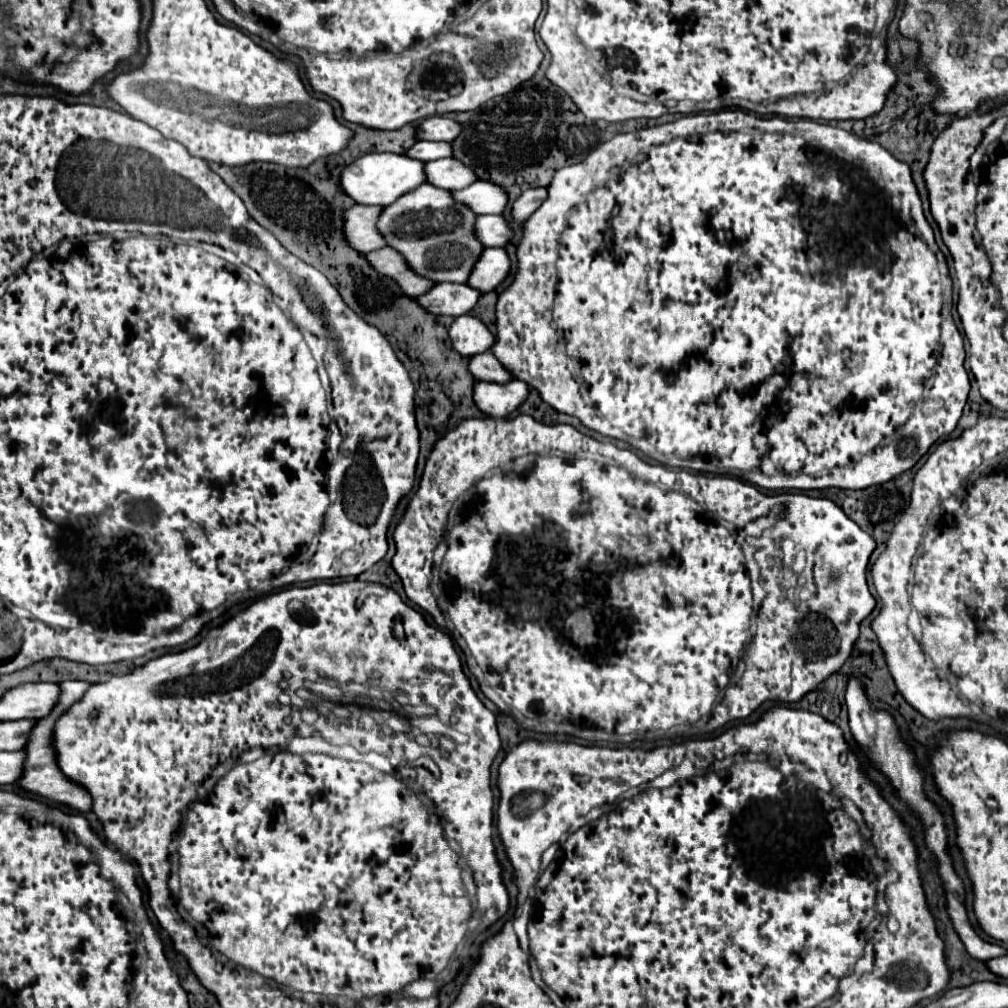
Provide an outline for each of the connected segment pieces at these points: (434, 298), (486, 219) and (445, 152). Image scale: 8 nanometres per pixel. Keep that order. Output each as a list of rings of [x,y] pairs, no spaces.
[[[439,283],[433,285],[427,293],[419,295],[415,301],[419,307],[429,311],[431,315],[451,315],[459,317],[469,313],[479,299],[479,291],[471,291],[471,287],[457,283]]]
[[[479,215],[473,233],[483,247],[503,247],[511,239],[511,223],[501,215]]]
[[[417,141],[411,149],[405,151],[407,157],[419,159],[423,163],[437,161],[443,157],[451,157],[451,145],[449,143],[431,143],[431,141]]]

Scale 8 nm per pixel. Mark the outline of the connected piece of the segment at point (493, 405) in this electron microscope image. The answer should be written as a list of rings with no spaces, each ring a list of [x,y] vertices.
[[[511,379],[509,383],[487,383],[475,381],[473,383],[473,401],[485,415],[491,417],[507,417],[511,411],[519,407],[529,395],[529,387],[519,381]]]

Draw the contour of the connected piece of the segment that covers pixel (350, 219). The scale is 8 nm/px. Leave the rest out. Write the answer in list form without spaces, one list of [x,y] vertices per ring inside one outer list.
[[[353,205],[341,215],[341,231],[343,241],[359,251],[369,253],[383,247],[383,239],[379,239],[379,231],[375,231],[375,219],[379,217],[381,207],[361,207]]]

